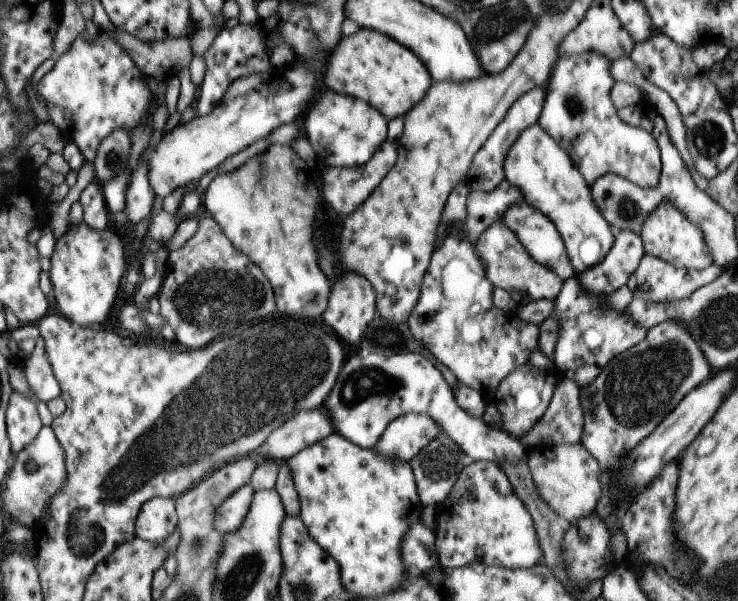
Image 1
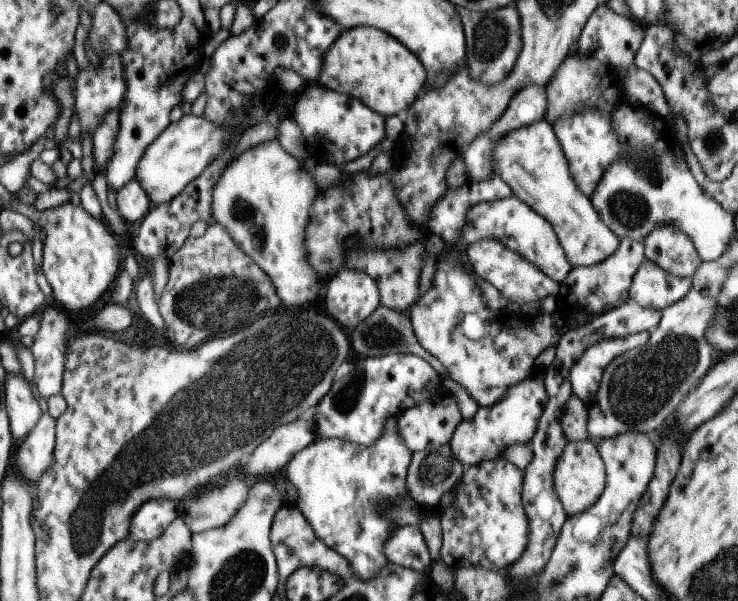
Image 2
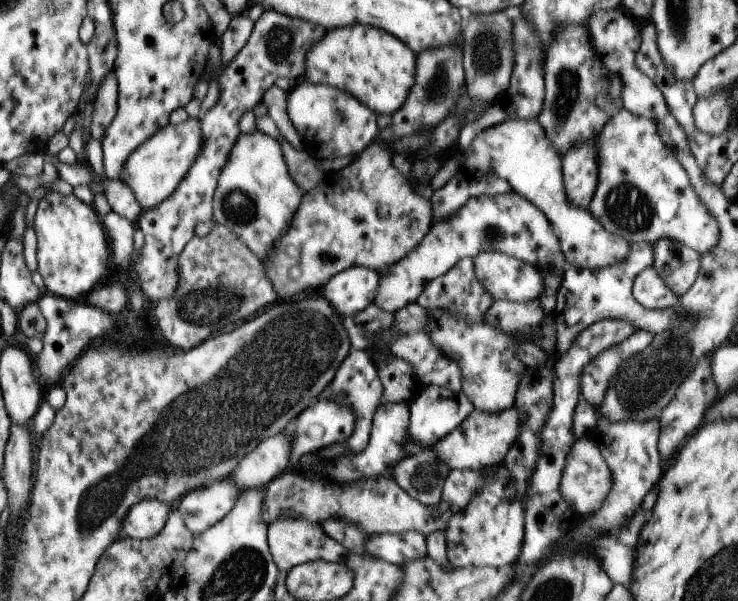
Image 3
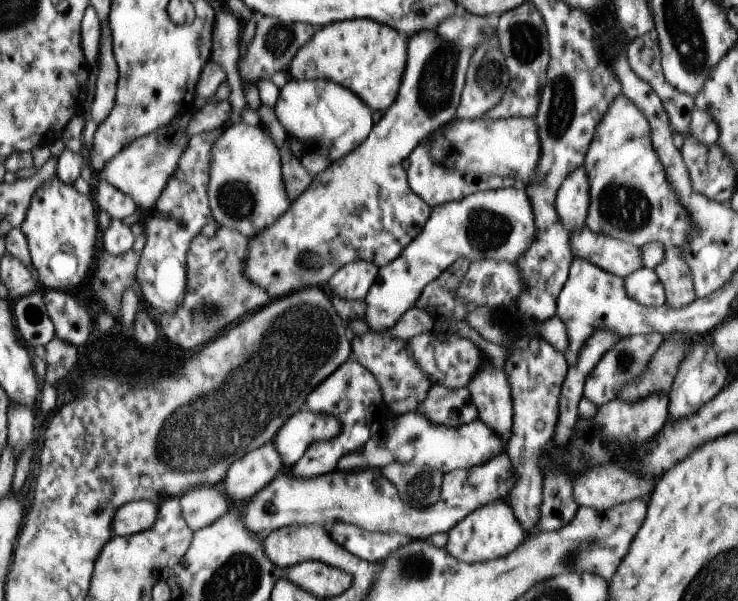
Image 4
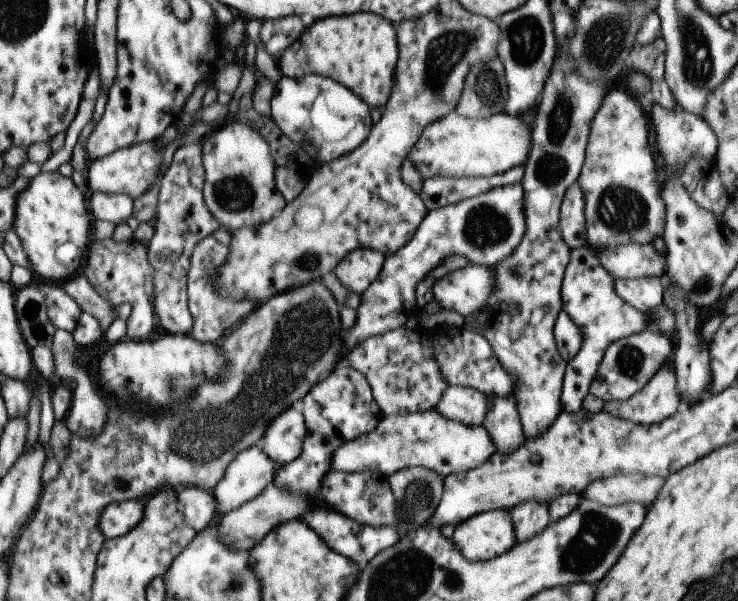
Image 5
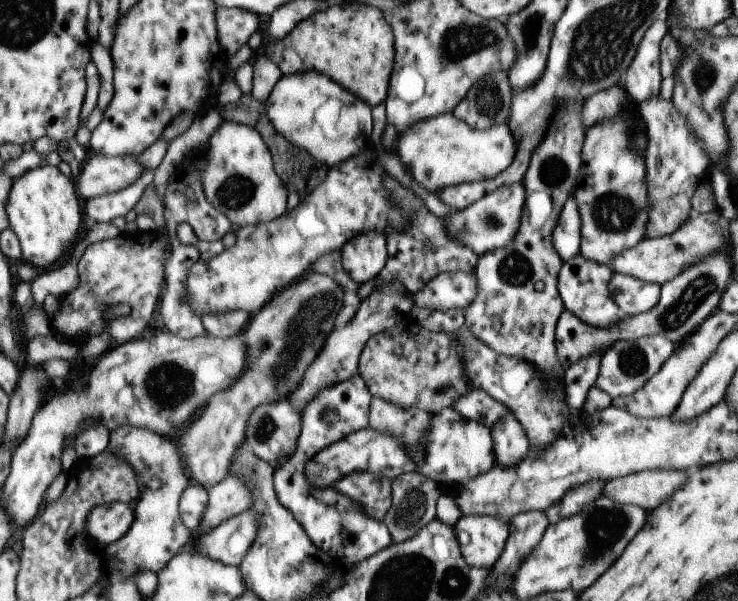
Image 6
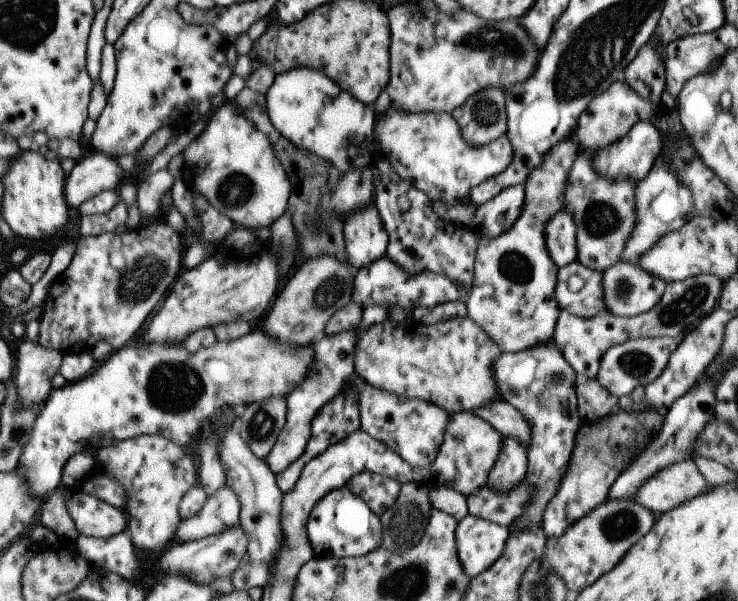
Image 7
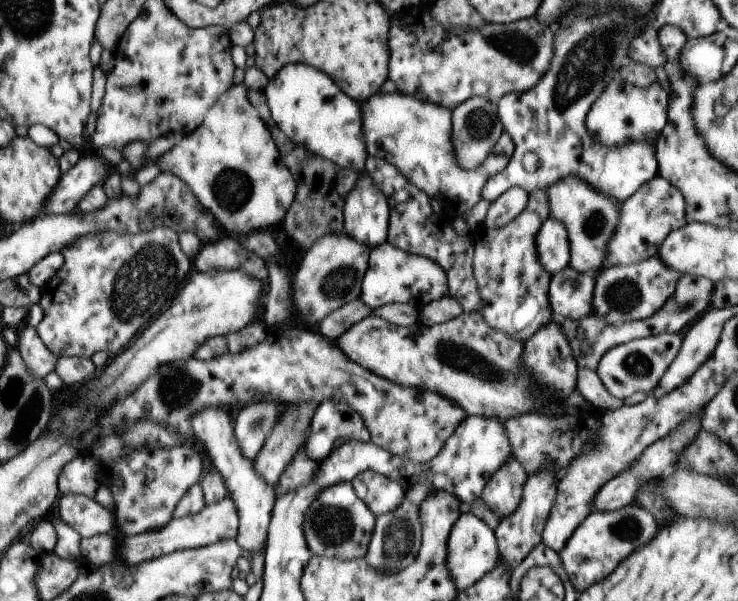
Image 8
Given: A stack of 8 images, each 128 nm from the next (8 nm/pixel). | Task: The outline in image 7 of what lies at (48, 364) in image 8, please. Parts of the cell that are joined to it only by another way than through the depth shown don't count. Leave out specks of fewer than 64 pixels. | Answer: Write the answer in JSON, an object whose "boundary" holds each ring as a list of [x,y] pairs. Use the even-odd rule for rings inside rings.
{"boundary":[[[24,338],[17,349],[15,377],[18,401],[21,407],[44,402],[52,386],[51,377],[62,363],[58,350],[33,343]]]}

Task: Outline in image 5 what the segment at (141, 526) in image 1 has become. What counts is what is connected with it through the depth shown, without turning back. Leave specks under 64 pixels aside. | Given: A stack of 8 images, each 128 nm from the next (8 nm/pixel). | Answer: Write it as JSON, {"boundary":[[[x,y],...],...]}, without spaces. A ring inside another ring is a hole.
{"boundary":[[[129,499],[107,505],[98,516],[98,529],[105,539],[112,539],[129,532],[141,520],[143,505]]]}

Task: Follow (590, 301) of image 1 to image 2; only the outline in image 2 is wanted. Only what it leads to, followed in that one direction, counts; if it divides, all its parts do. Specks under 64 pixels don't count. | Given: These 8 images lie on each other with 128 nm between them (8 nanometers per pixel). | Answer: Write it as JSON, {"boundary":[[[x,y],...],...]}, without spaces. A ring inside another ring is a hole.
{"boundary":[[[639,331],[621,338],[605,339],[588,346],[568,372],[572,394],[583,402],[591,399],[607,364],[628,350],[645,346],[648,333],[648,331]]]}

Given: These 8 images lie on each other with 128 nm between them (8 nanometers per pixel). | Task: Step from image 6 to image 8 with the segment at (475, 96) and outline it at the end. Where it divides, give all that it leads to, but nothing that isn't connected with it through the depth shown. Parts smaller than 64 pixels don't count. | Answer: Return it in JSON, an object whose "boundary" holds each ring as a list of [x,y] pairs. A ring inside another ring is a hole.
{"boundary":[[[469,97],[455,106],[450,111],[450,123],[454,159],[458,166],[466,171],[476,170],[503,132],[503,125],[497,118],[496,103],[485,97]]]}

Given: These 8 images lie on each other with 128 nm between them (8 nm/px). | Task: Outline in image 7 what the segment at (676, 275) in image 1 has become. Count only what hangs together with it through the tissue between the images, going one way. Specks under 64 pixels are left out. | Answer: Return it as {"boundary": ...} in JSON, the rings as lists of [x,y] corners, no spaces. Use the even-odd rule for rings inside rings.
{"boundary":[[[619,260],[601,272],[602,299],[605,310],[613,316],[634,317],[653,308],[663,294],[666,282],[654,277],[635,263]]]}

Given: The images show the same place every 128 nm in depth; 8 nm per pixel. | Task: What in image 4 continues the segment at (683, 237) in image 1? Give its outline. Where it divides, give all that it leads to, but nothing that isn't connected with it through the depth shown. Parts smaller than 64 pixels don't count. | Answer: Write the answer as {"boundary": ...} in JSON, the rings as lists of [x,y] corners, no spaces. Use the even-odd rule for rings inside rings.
{"boundary":[[[667,247],[663,260],[653,268],[664,289],[665,302],[669,308],[687,306],[696,300],[692,288],[691,270],[683,262],[684,252],[679,248]]]}

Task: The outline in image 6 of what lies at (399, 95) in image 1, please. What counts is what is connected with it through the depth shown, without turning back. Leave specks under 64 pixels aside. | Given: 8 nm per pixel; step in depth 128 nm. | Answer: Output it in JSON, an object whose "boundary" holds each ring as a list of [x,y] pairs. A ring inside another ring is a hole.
{"boundary":[[[329,6],[298,22],[280,39],[269,40],[266,54],[281,74],[320,72],[372,108],[385,100],[392,71],[394,42],[387,22],[373,6]]]}

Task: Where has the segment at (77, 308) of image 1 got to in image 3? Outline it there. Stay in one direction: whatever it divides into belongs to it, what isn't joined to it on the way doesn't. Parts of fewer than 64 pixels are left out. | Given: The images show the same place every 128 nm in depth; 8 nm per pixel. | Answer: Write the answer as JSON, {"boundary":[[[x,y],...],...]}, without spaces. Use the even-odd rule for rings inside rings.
{"boundary":[[[47,191],[39,200],[33,216],[32,228],[36,236],[36,271],[43,280],[49,292],[58,297],[77,301],[99,282],[104,282],[109,273],[105,266],[107,262],[108,242],[101,220],[91,205],[77,200],[73,193],[61,195],[55,191]]]}

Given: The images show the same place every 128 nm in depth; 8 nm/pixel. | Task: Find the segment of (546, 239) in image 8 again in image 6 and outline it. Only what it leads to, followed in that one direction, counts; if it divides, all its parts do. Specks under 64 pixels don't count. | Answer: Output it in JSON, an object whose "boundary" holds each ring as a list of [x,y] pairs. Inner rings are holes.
{"boundary":[[[567,198],[557,222],[551,231],[553,250],[563,261],[578,253],[580,243],[580,216],[574,198]]]}

